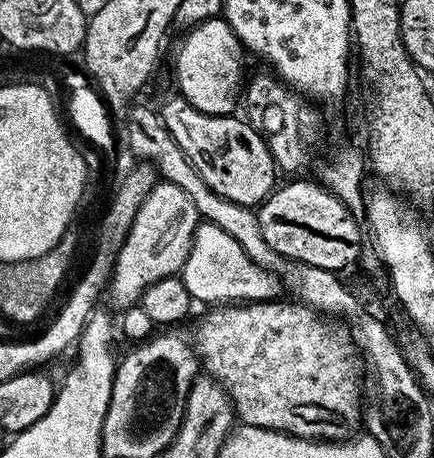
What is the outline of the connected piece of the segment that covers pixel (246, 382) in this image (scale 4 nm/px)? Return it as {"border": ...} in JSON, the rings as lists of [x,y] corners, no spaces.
{"border":[[[299,300],[245,302],[243,304],[217,305],[209,309],[209,314],[196,326],[194,349],[203,373],[215,379],[228,394],[235,417],[243,425],[257,426],[267,430],[278,430],[281,434],[293,434],[295,438],[310,438],[321,442],[342,442],[357,433],[362,426],[362,390],[360,394],[360,370],[362,371],[362,355],[357,345],[353,342],[352,335],[347,325],[336,320],[329,320],[323,313],[317,312]]]}

